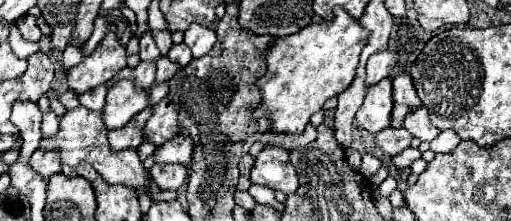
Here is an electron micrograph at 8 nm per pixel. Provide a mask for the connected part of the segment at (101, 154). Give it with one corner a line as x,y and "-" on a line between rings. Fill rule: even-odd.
77,107
71,111
65,111
63,117
59,117
59,131
53,137
43,137
41,141
41,149
43,151
59,151
61,163
69,165
69,167
77,167
79,163
89,163
95,167
95,171
107,181
107,183
121,183
121,185
129,185
135,187
139,193
149,189
147,183
147,173
145,167
141,165
137,151
135,149
125,149
125,151
111,151
109,143
107,143
107,131
105,125
101,125
101,111
91,111
87,107

